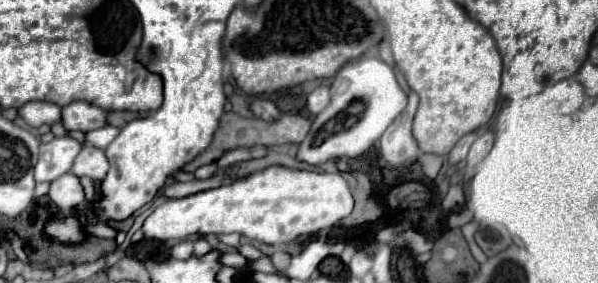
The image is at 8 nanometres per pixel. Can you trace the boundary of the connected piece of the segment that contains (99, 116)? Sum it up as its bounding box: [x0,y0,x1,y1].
[62,101,106,131]

